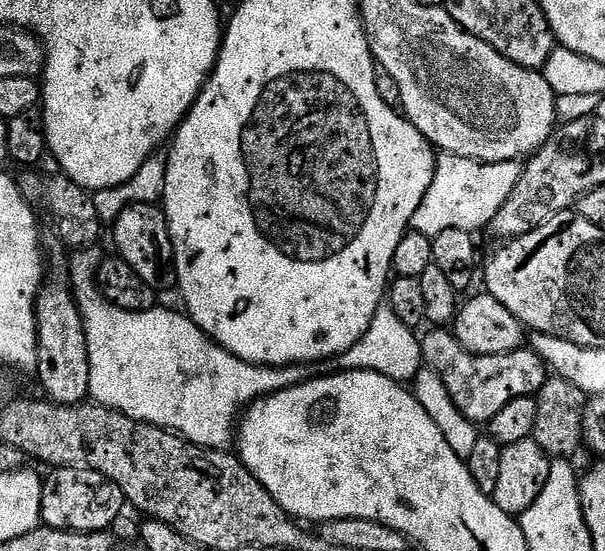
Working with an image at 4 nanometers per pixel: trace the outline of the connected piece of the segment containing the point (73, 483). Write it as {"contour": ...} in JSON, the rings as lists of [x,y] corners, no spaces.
{"contour":[[[54,468],[42,483],[42,522],[52,530],[74,530],[78,534],[109,531],[110,525],[122,514],[127,500],[122,490],[95,470]]]}

